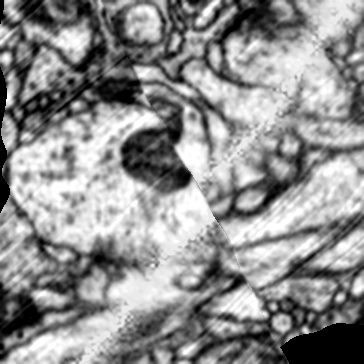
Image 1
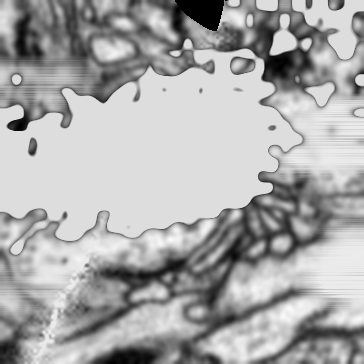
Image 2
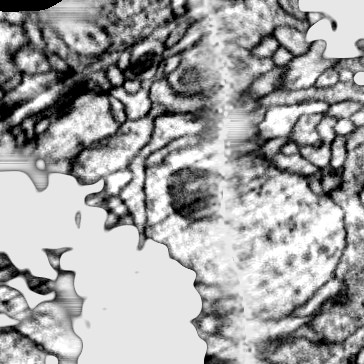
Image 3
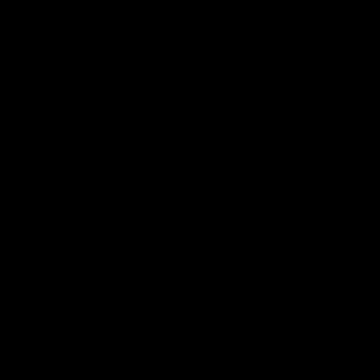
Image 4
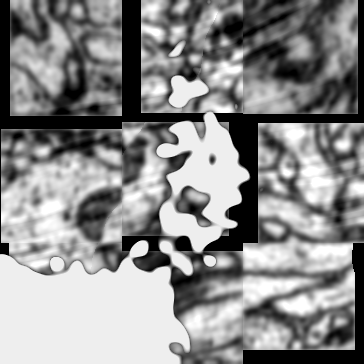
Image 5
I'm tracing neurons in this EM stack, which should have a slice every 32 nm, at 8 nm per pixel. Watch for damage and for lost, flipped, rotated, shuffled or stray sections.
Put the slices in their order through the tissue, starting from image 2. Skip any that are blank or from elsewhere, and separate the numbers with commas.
2, 1, 5, 3

